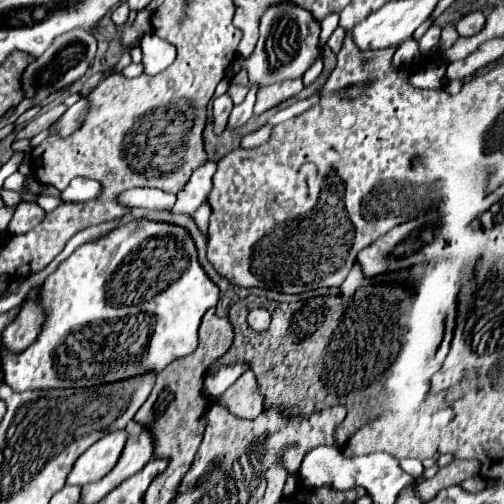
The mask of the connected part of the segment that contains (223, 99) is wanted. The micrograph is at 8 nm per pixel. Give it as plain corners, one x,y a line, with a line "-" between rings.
221,95
213,101
213,131
217,135
221,135
225,131
231,109
233,109
233,101
229,95

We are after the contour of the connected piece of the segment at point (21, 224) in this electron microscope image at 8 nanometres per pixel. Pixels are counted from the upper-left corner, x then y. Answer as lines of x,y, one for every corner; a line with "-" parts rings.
22,201
17,206
7,232
13,235
26,233
37,226
43,220
44,215
45,211
37,204

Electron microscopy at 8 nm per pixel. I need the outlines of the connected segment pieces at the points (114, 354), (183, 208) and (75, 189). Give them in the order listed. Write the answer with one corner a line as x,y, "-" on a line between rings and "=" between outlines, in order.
145,217
123,223
105,237
79,245
45,279
39,291
39,305
45,313
41,333
21,353
1,351
3,381
15,391
89,387
135,377
145,369
161,371
171,361
195,351
197,327
203,313
217,305
217,295
219,287
201,267
195,241
185,227
=
205,161
203,165
199,165
193,175
189,177
189,181
185,183
185,187
177,193
177,203
173,205
175,213
187,213
193,215
195,209
207,199
207,195
211,193
213,187
213,175
217,171
217,163
215,161
=
76,177
71,181
78,181
78,186
70,184
63,192
61,192
60,197
65,202
88,201
96,198
102,189
100,183
92,179

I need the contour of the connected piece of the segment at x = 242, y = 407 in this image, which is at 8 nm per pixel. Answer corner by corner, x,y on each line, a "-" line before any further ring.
251,370
240,376
235,385
231,385
229,391
225,391
215,401
227,405
229,411
245,419
255,419
263,411
263,397
259,395
257,381

